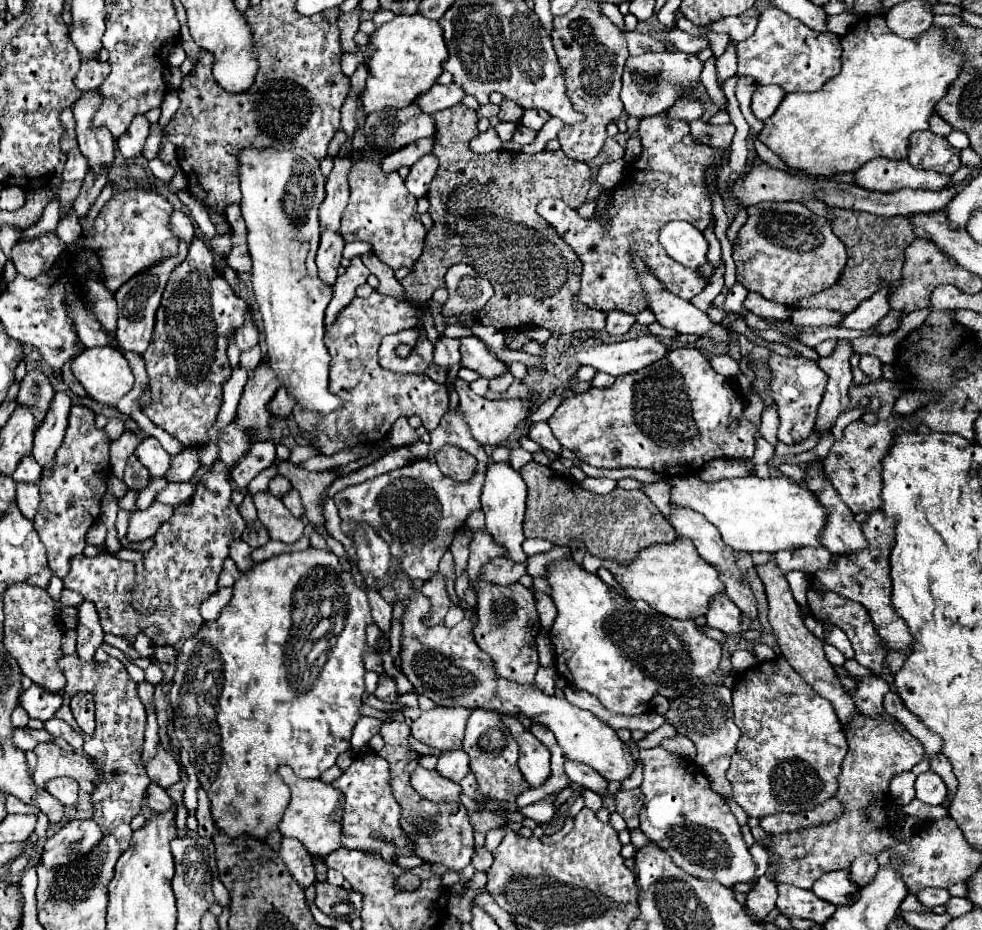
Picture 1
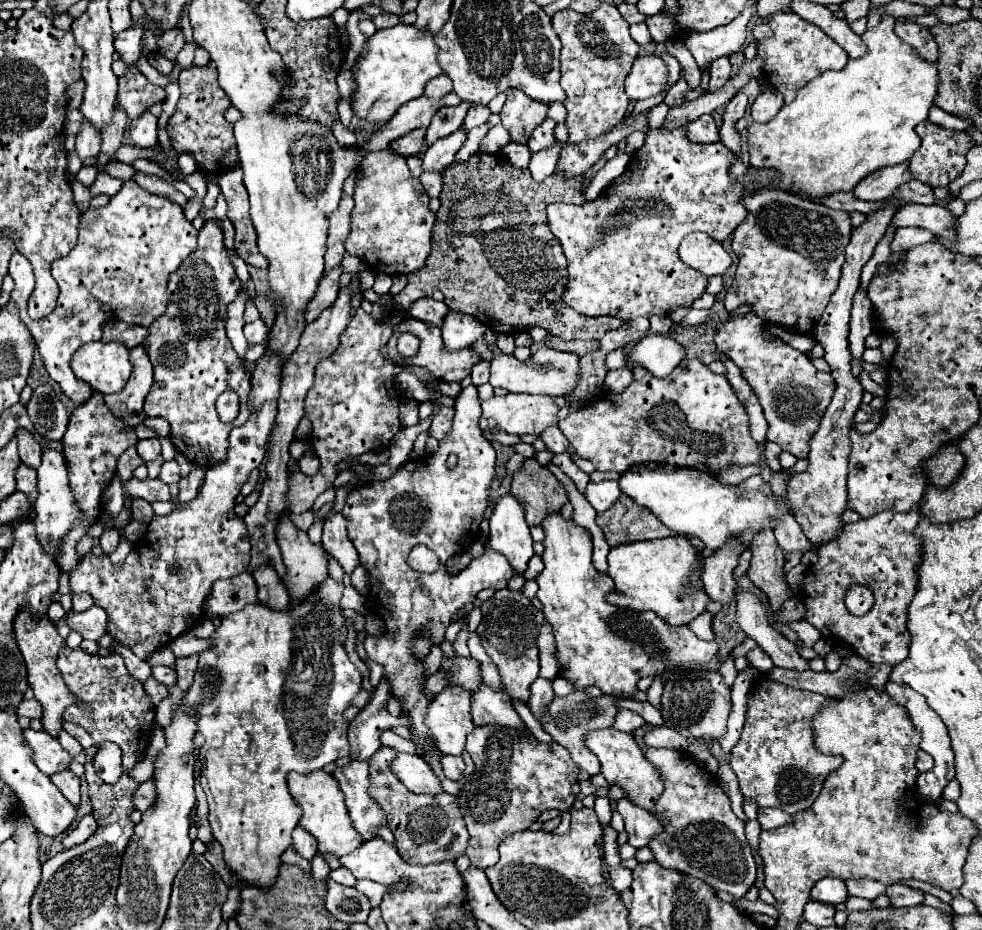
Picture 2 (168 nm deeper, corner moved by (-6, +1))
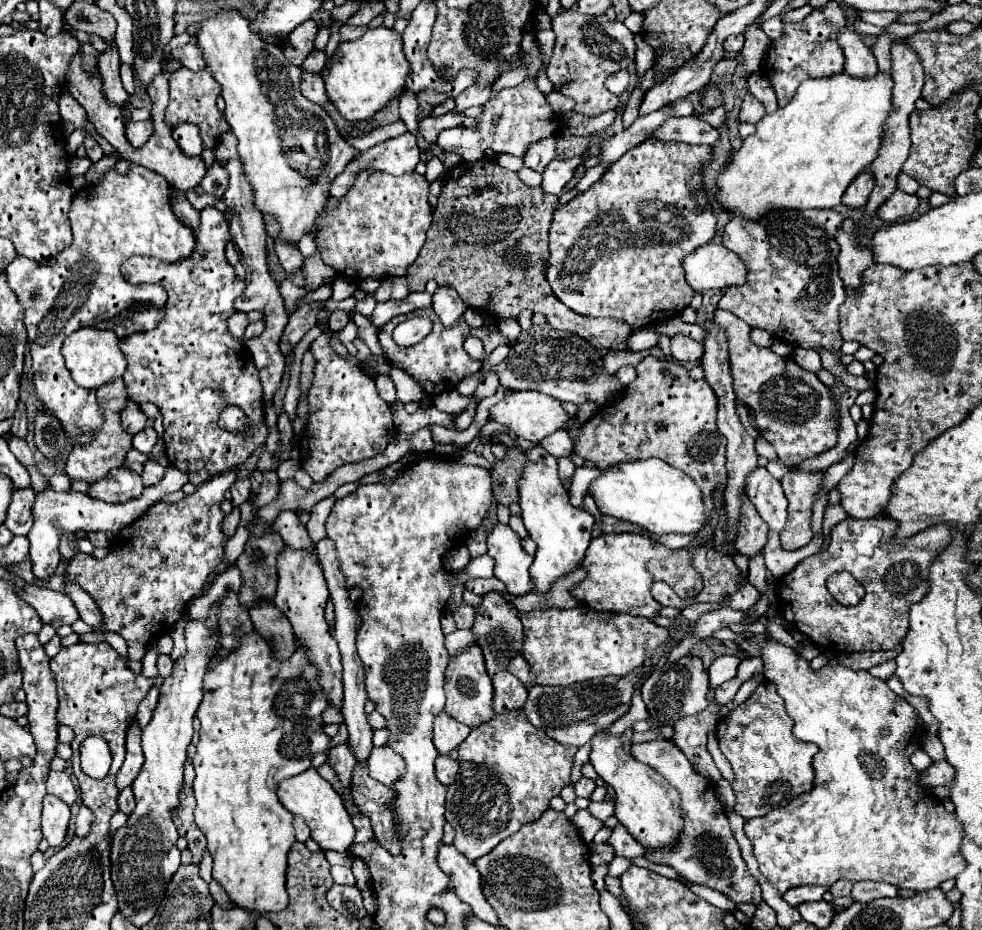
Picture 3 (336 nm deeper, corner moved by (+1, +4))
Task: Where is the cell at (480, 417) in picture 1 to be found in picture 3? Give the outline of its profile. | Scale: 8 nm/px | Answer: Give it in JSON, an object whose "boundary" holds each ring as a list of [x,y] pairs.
{"boundary":[[[507,392],[501,402],[497,402],[491,408],[491,420],[497,420],[505,424],[509,430],[513,430],[517,436],[539,444],[545,436],[561,430],[567,426],[571,416],[563,410],[563,404],[557,402],[555,398],[549,398],[541,392]]]}

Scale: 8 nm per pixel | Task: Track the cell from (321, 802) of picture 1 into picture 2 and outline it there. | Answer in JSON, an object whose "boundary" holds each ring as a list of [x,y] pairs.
{"boundary":[[[292,771],[288,773],[288,789],[302,807],[300,827],[316,837],[320,853],[334,853],[340,857],[352,853],[362,843],[360,833],[356,833],[352,819],[344,809],[344,793],[340,793],[340,787],[336,785],[336,779],[330,773],[314,771],[310,775],[298,775]]]}

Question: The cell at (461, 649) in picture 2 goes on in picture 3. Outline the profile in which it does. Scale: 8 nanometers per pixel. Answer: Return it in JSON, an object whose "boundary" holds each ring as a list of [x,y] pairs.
{"boundary":[[[441,712],[433,724],[433,744],[439,750],[439,754],[449,754],[467,738],[469,732],[471,732],[469,726],[465,726],[465,724],[453,720],[451,716],[447,716],[445,712]]]}

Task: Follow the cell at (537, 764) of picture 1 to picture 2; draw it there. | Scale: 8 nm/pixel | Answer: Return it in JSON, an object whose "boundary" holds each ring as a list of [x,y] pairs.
{"boundary":[[[480,685],[472,693],[472,721],[474,725],[504,725],[504,727],[516,727],[526,737],[532,737],[526,723],[518,717],[514,711],[510,697],[506,693],[498,693],[490,689],[488,685]]]}

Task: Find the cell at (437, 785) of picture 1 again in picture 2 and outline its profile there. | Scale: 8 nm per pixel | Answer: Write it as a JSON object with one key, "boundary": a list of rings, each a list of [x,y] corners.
{"boundary":[[[398,753],[396,761],[392,761],[392,771],[412,793],[426,793],[426,795],[444,793],[440,779],[434,775],[432,767],[420,755]]]}

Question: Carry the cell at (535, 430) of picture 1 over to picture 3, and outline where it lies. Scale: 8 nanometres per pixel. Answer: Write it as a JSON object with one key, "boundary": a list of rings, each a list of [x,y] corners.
{"boundary":[[[557,430],[553,434],[549,434],[541,446],[555,458],[563,458],[563,456],[571,456],[573,454],[573,442],[567,434],[567,430]]]}

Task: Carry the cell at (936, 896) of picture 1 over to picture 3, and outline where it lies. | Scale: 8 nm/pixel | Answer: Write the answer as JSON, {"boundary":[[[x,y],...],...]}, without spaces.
{"boundary":[[[863,880],[863,882],[855,882],[851,890],[851,898],[855,902],[871,902],[883,896],[897,896],[897,886],[887,884],[887,882]]]}

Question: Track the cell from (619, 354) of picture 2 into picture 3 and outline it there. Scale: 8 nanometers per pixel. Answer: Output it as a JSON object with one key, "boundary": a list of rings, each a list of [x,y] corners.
{"boundary":[[[641,328],[637,332],[631,334],[629,338],[629,348],[633,352],[641,352],[641,350],[647,350],[647,348],[653,348],[657,346],[659,342],[659,334],[655,330],[649,330],[649,328]]]}

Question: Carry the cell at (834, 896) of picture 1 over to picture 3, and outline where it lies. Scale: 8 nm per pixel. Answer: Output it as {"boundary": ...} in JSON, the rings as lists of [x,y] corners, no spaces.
{"boundary":[[[795,886],[793,890],[787,890],[783,894],[785,902],[789,902],[791,906],[799,906],[803,902],[813,902],[813,900],[821,900],[823,894],[827,892],[827,886]]]}

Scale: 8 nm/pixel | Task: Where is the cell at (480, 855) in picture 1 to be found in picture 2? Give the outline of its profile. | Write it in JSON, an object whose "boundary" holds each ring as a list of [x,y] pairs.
{"boundary":[[[482,725],[468,735],[466,751],[476,769],[464,783],[458,799],[470,833],[468,859],[478,869],[488,869],[498,863],[498,845],[516,831],[528,829],[536,817],[546,809],[572,809],[574,795],[570,791],[576,783],[578,767],[562,745],[544,745],[522,737],[516,729]]]}

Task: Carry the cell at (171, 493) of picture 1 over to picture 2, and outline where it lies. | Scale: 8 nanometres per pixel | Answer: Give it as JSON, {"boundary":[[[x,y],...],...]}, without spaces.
{"boundary":[[[132,477],[126,483],[126,493],[130,495],[130,499],[140,497],[140,499],[146,499],[148,503],[152,503],[152,501],[170,501],[172,499],[168,485],[162,483],[160,479],[144,479],[144,481],[138,481],[138,479]]]}

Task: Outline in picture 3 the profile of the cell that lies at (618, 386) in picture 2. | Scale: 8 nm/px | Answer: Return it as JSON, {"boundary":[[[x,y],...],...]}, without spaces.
{"boundary":[[[623,366],[623,368],[617,370],[615,376],[617,376],[617,380],[619,380],[623,386],[627,386],[627,384],[631,384],[631,382],[637,378],[637,372],[635,372],[633,366]]]}

